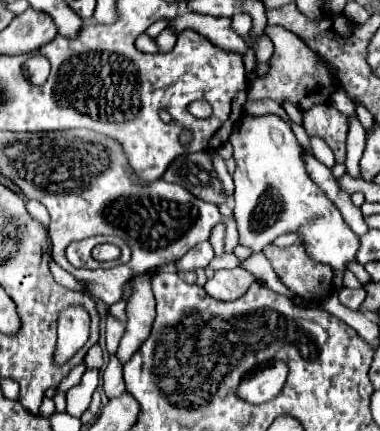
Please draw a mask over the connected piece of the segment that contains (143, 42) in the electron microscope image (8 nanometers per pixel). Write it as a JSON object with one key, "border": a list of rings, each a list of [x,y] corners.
{"border":[[[146,33],[138,35],[138,39],[136,39],[136,47],[138,47],[142,53],[158,53],[156,39],[150,37],[150,35],[146,35]]]}

